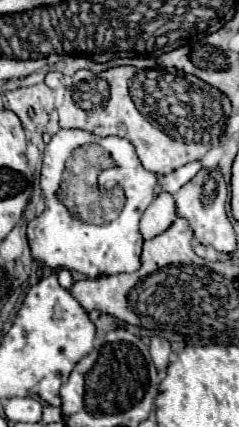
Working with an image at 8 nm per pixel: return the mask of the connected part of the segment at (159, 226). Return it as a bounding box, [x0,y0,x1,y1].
[140,195,176,239]

